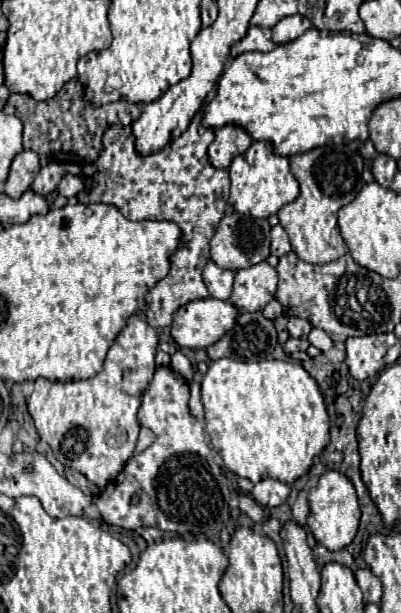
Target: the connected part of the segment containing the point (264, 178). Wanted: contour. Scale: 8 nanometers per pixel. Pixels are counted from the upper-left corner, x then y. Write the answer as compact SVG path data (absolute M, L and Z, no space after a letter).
M252 143L246 153L238 155L230 171L230 199L228 203L234 207L236 213L248 215L248 217L260 217L268 219L280 211L280 207L292 203L300 195L300 187L296 177L290 171L288 157L280 157L272 153L272 147L268 143Z

